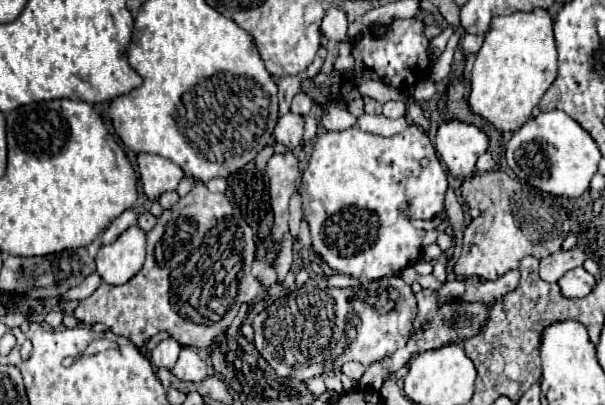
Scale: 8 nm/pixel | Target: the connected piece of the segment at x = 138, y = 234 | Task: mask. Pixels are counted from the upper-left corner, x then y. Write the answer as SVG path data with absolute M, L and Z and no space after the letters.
M133 225L111 245L103 245L97 253L97 273L109 285L123 285L135 277L145 261L145 233Z

